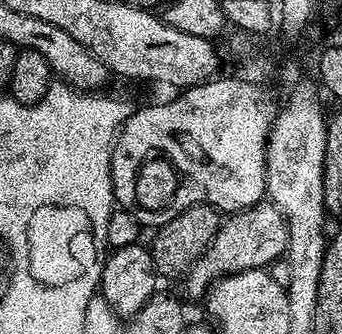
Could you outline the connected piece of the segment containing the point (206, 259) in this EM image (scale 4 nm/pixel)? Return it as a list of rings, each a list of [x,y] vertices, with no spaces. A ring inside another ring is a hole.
[[[263,200],[246,210],[229,215],[221,223],[211,245],[191,264],[190,270],[184,275],[187,296],[198,300],[205,299],[210,287],[218,279],[227,278],[229,274],[269,267],[285,255],[288,244],[289,226],[285,216],[280,208],[269,200]]]

